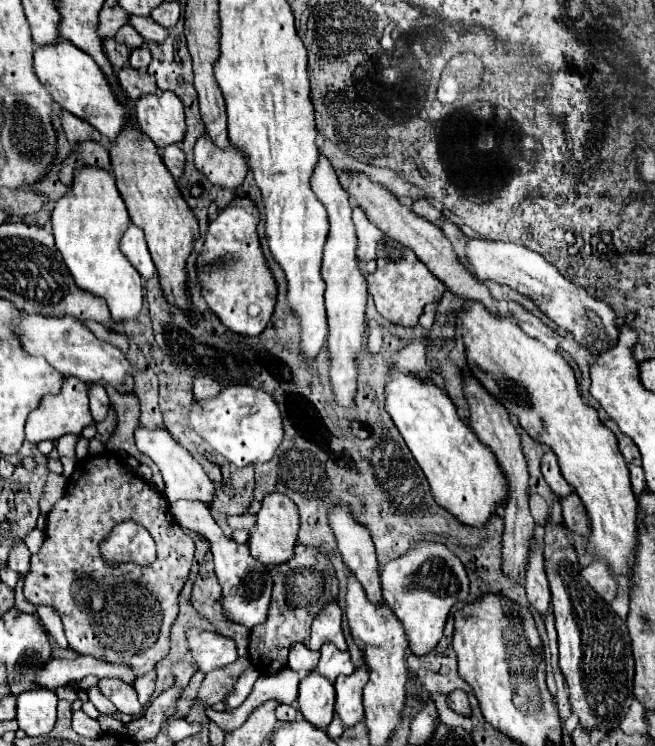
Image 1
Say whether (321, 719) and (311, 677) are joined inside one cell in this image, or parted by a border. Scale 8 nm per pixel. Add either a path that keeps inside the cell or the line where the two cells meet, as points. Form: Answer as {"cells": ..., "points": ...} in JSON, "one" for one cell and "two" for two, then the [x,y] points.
{"cells":"one","points":[[313,703]]}

